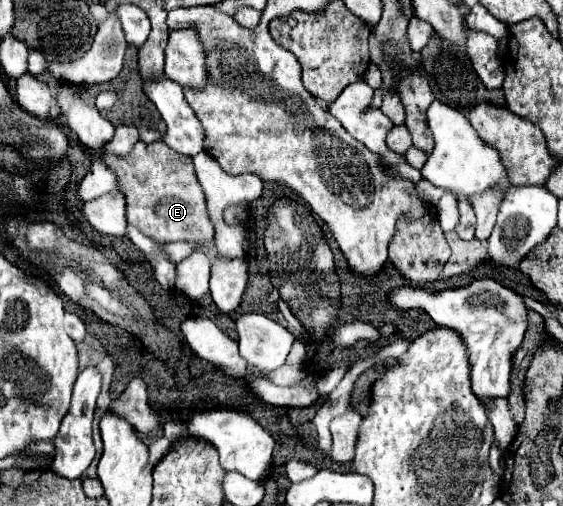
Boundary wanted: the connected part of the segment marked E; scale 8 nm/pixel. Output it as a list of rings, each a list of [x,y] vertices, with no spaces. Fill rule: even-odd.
[[[137,142],[129,154],[117,156],[103,152],[101,160],[117,176],[119,190],[127,198],[127,220],[149,238],[163,242],[205,242],[213,236],[213,224],[207,216],[205,194],[197,182],[193,160],[177,154],[163,142]]]

